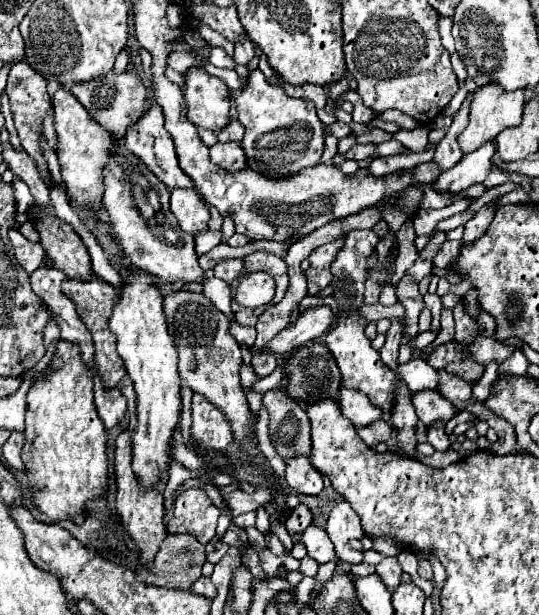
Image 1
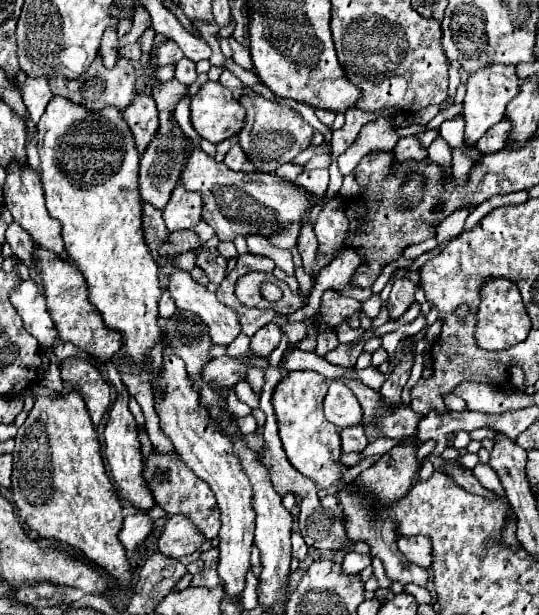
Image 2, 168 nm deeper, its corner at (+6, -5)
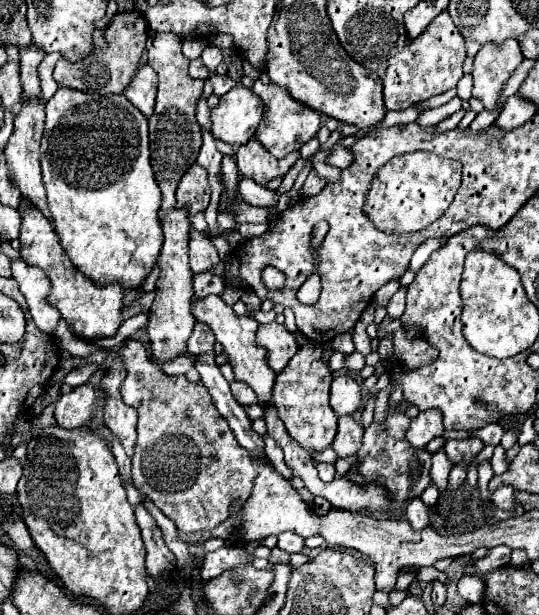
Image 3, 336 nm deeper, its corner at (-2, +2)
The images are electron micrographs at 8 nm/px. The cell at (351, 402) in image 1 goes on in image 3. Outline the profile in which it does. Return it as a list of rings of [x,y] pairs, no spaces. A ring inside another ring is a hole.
[[[338,375],[330,389],[330,407],[336,415],[354,415],[364,403],[360,385],[350,375]]]

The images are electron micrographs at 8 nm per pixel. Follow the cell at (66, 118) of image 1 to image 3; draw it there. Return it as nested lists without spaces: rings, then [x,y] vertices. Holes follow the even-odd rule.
[[[60,87],[54,97],[46,103],[46,127],[44,127],[44,137],[42,137],[42,151],[40,151],[40,163],[42,163],[42,175],[44,175],[44,187],[48,193],[48,209],[54,215],[54,227],[60,237],[62,247],[66,249],[70,261],[78,271],[82,271],[86,277],[90,277],[96,287],[104,289],[110,283],[120,283],[126,297],[130,301],[138,299],[144,295],[144,281],[148,273],[152,271],[154,263],[160,257],[162,249],[162,227],[158,219],[158,209],[160,209],[160,187],[154,181],[154,171],[150,165],[150,149],[148,149],[148,121],[146,117],[124,97],[124,95],[98,95],[98,93],[80,93],[76,89],[64,89]]]

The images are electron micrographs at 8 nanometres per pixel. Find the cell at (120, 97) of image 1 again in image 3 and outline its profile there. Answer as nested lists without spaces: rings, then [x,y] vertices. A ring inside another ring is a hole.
[[[120,11],[106,27],[106,49],[92,49],[92,55],[88,59],[82,59],[80,63],[68,63],[66,59],[60,59],[54,67],[54,79],[60,87],[78,89],[84,93],[124,93],[130,85],[132,77],[138,71],[140,57],[146,47],[148,37],[148,25],[140,11]]]

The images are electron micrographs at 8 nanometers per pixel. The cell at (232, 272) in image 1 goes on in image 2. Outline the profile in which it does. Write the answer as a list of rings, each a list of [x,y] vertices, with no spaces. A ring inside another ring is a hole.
[[[202,246],[202,248],[196,250],[196,266],[206,272],[206,276],[210,278],[210,282],[220,284],[224,280],[226,258],[220,256],[220,254],[210,254],[206,246]]]

